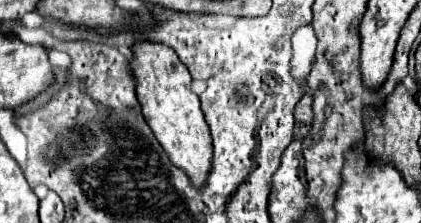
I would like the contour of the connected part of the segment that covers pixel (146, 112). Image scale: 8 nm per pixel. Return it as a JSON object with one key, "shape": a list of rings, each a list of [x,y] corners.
{"shape":[[[137,42],[131,50],[131,70],[137,80],[137,98],[143,108],[143,116],[149,122],[149,128],[167,152],[171,164],[181,168],[195,188],[203,188],[213,166],[213,144],[199,96],[191,90],[191,74],[187,66],[181,64],[173,48],[165,44]]]}

